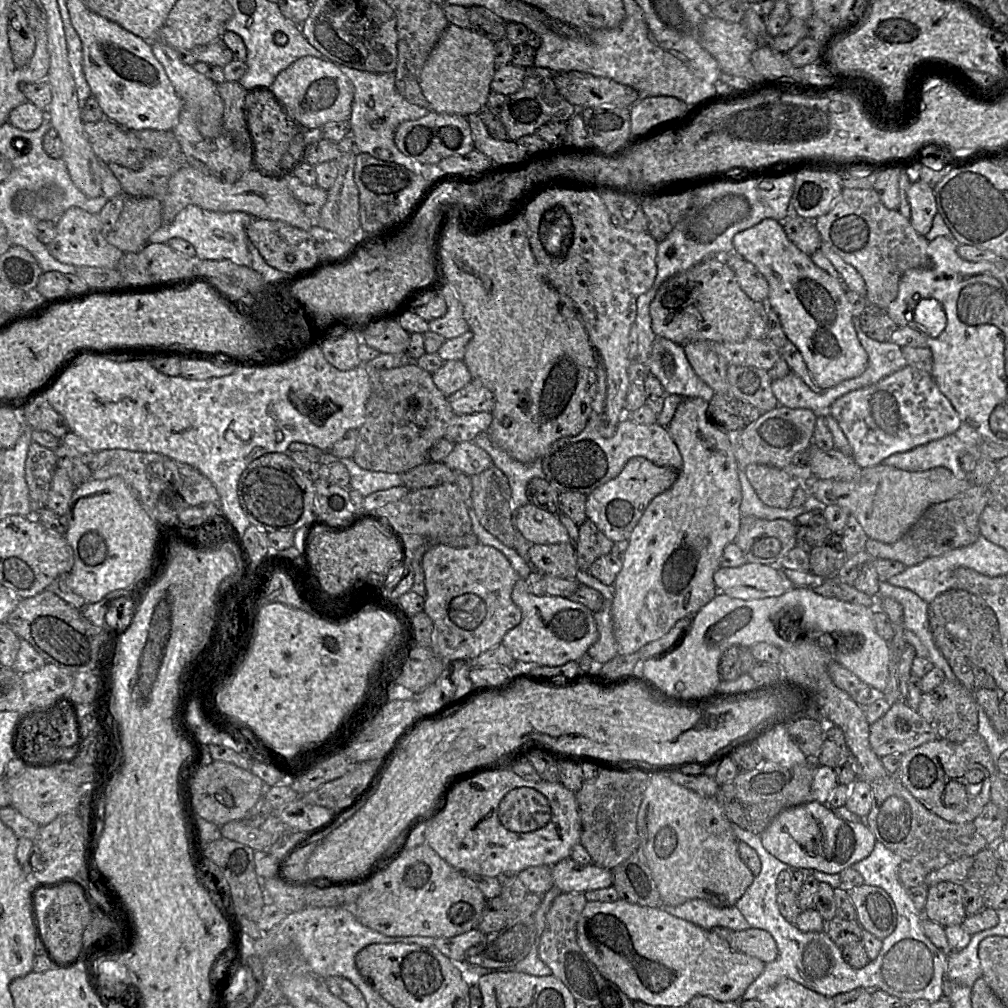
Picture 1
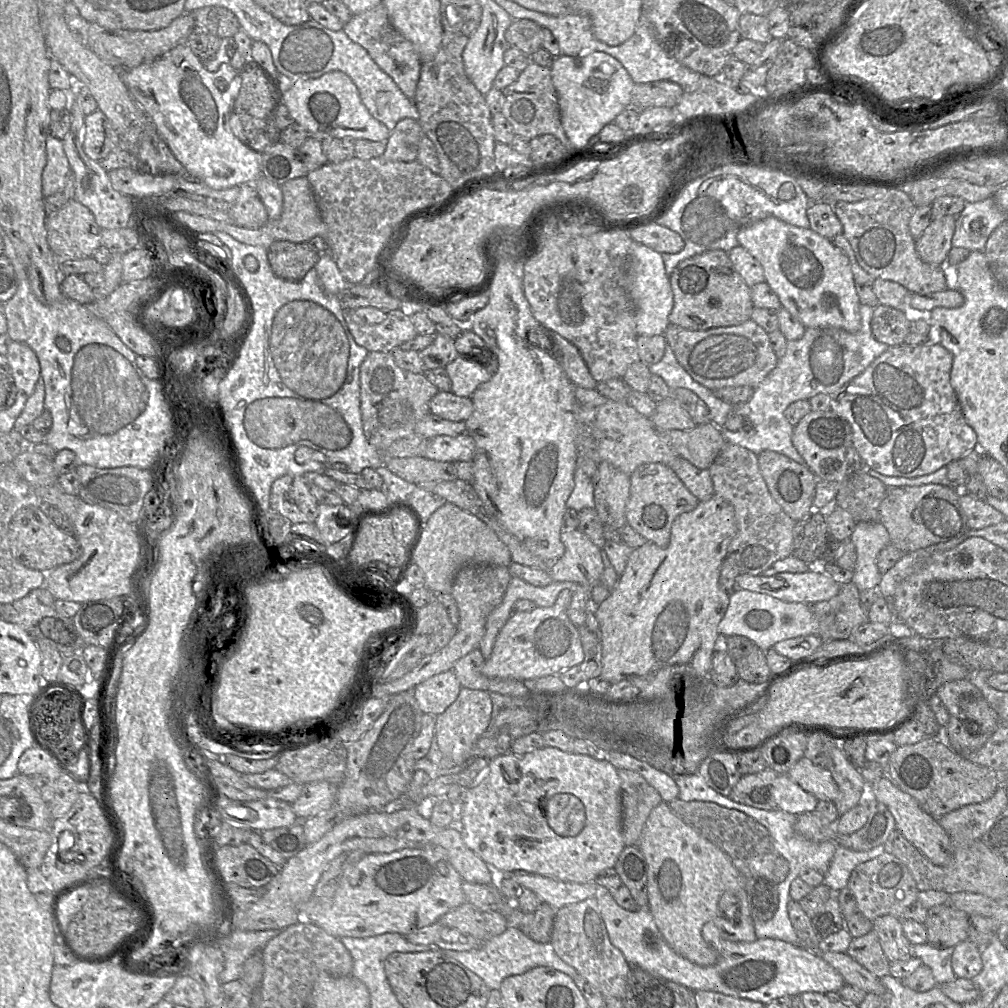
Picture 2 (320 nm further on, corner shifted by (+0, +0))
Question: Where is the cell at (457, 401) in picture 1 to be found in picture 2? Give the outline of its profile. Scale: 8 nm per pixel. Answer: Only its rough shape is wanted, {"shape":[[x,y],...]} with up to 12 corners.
{"shape":[[439,391],[430,413],[465,422],[473,412],[471,397]]}

